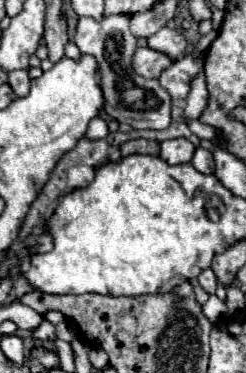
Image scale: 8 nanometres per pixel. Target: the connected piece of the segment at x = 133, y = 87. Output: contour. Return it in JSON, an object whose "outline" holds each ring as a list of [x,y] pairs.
{"outline":[[[82,16],[76,26],[74,42],[82,54],[92,54],[100,64],[98,80],[106,98],[106,114],[118,122],[130,124],[134,130],[164,130],[170,126],[170,94],[156,80],[146,80],[134,74],[130,60],[136,50],[136,36],[130,32],[128,22],[130,16],[108,16],[102,20]]]}

